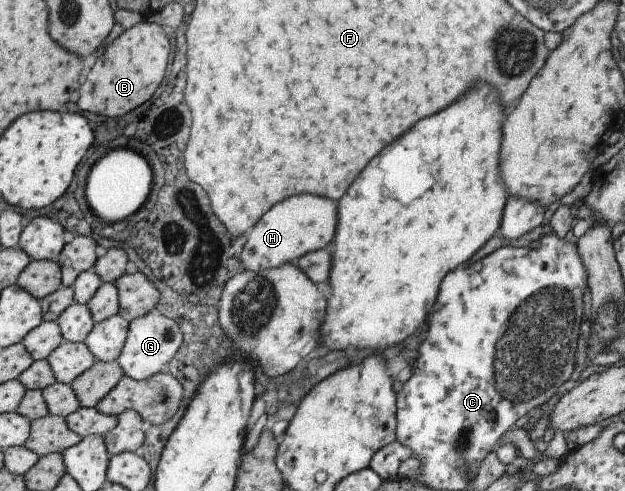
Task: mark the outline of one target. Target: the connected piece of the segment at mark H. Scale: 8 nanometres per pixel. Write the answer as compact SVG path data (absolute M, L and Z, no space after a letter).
M297 194L279 204L275 204L267 214L247 229L244 236L244 247L240 254L240 266L248 271L276 267L283 263L293 263L303 254L325 248L335 230L335 200Z

